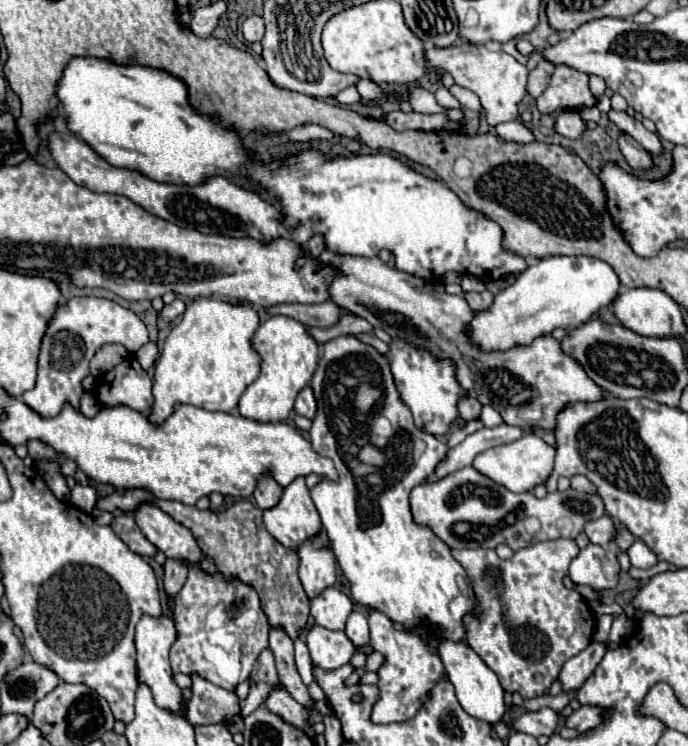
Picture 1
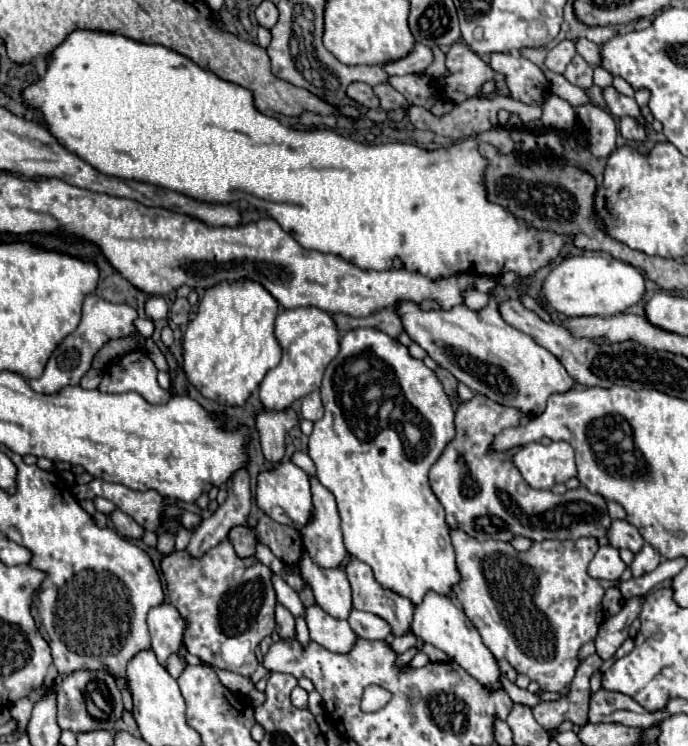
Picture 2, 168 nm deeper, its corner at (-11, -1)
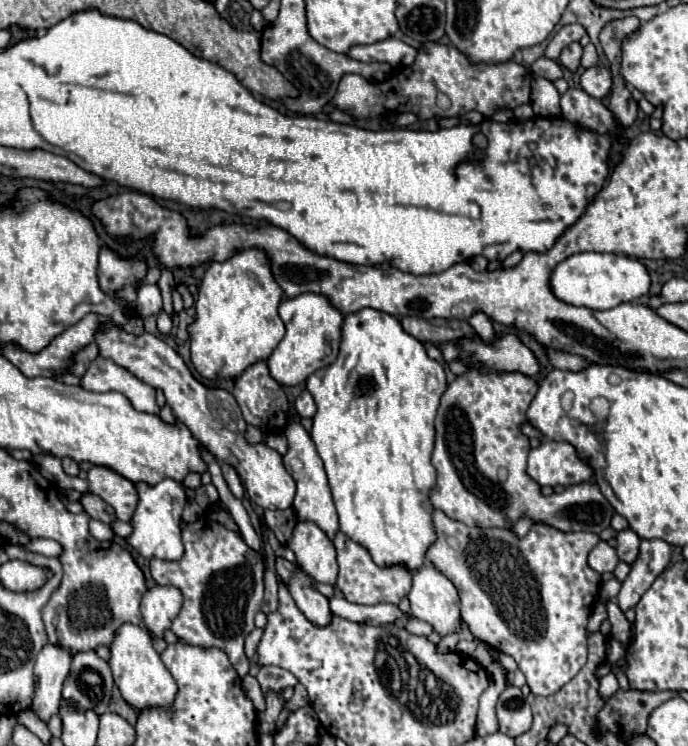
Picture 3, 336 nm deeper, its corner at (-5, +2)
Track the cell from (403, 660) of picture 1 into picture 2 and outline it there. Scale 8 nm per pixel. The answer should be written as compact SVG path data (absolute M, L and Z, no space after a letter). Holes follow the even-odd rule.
M350 557L346 565L346 573L352 585L352 607L354 609L370 611L386 619L394 635L402 635L410 631L412 613L414 613L414 605L410 603L410 599L380 587L378 581L374 579L372 567L368 567L368 563L356 557Z

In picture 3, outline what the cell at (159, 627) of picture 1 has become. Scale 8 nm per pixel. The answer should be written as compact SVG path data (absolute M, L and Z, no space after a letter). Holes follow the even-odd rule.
M174 586L150 588L140 604L144 628L152 634L152 638L164 638L164 632L170 628L180 608L182 608L182 594L178 588Z

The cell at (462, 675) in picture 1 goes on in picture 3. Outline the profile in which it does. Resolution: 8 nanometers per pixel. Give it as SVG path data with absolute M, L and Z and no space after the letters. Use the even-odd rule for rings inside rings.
M424 566L414 574L408 600L410 616L428 622L440 636L462 630L458 592L436 568Z

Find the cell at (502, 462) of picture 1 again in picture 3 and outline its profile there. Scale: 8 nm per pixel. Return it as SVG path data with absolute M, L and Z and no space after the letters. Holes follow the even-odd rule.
M542 442L528 454L528 476L540 486L572 486L592 478L592 470L566 442Z

